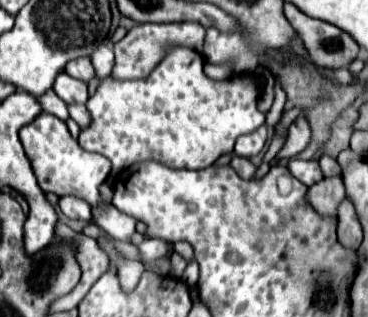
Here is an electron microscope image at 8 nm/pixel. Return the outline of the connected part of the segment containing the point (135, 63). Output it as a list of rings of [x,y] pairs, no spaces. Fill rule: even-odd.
[[[143,23],[135,25],[127,31],[127,35],[115,43],[115,67],[111,71],[113,79],[143,79],[147,77],[153,67],[169,53],[173,45],[189,47],[195,51],[203,49],[205,29],[199,23]]]

